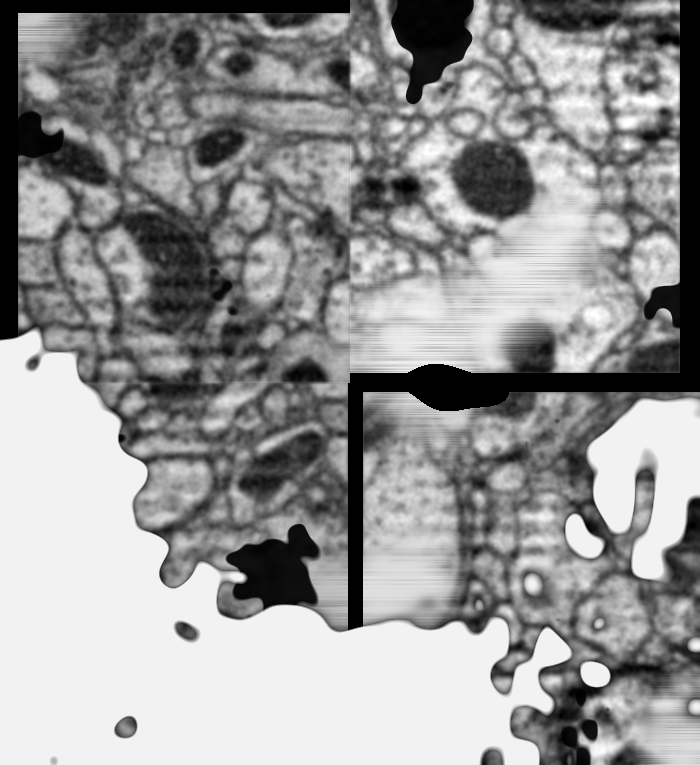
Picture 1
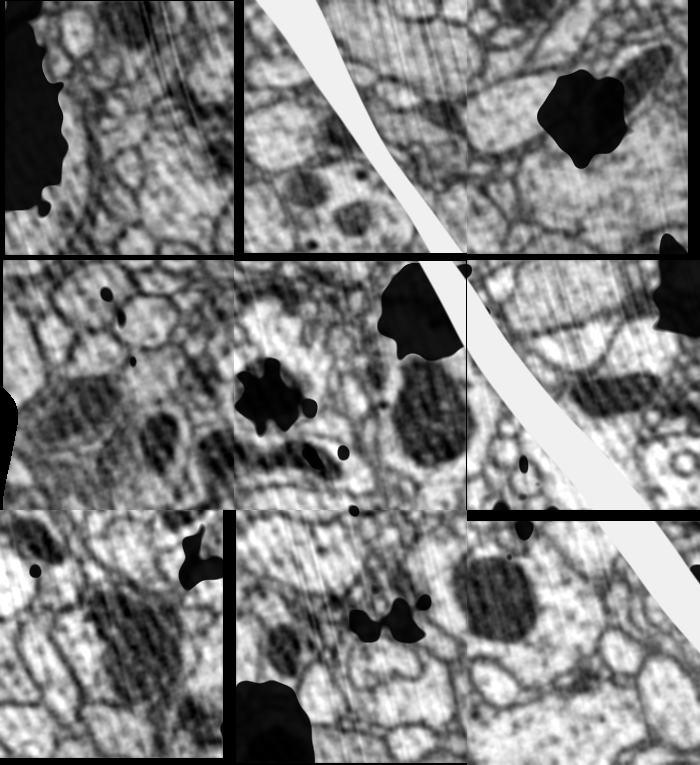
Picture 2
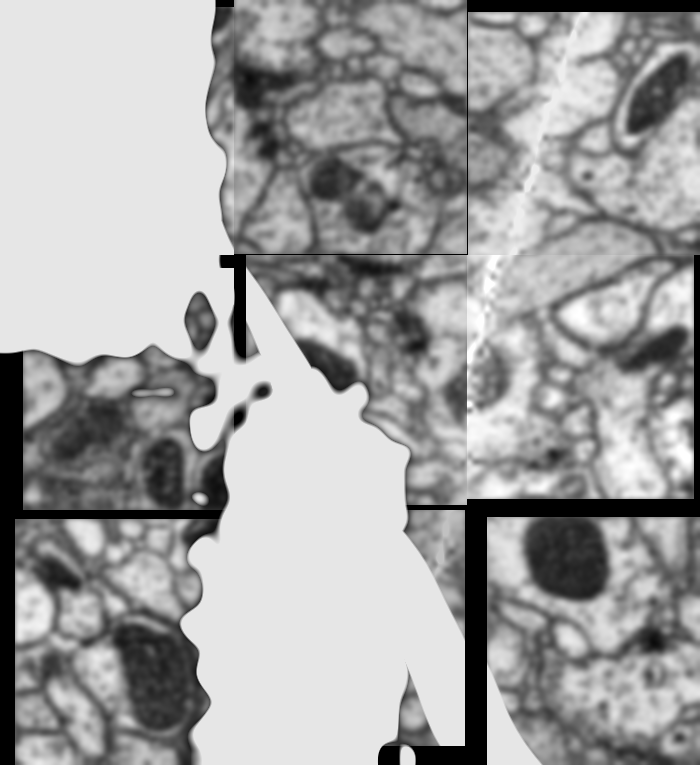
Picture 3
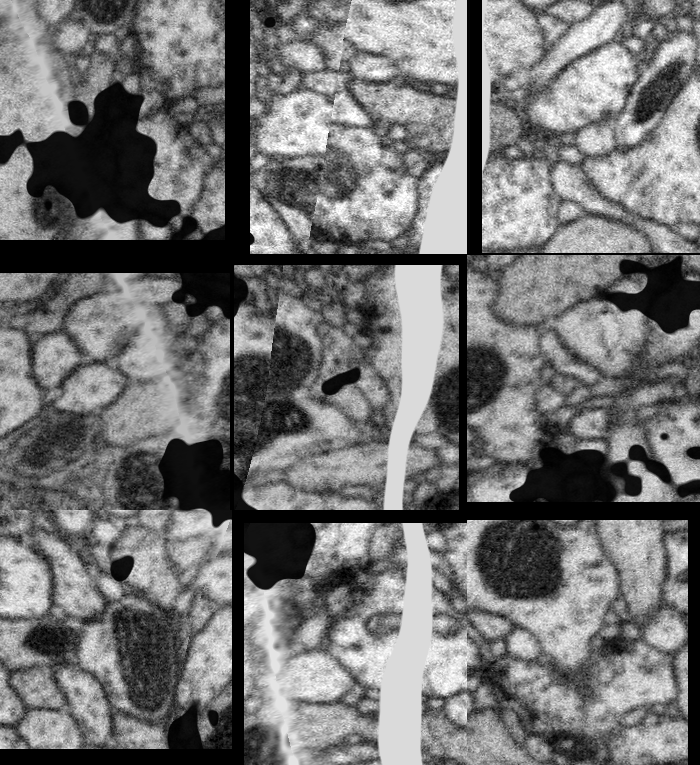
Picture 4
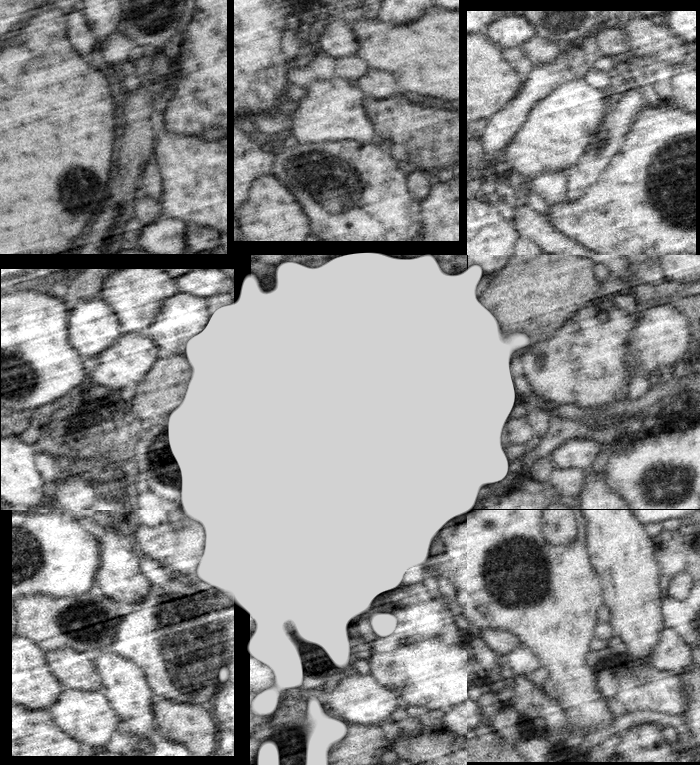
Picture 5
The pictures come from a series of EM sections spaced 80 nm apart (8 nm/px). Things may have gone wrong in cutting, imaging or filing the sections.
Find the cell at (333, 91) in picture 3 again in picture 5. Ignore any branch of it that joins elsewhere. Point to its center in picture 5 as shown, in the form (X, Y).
(333, 111)

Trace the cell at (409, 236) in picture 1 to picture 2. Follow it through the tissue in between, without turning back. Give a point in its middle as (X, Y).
(436, 644)

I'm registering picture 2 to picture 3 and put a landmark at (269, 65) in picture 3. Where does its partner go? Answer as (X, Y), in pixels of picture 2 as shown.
(217, 96)

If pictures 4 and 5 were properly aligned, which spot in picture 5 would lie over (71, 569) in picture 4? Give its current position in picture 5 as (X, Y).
(109, 549)

